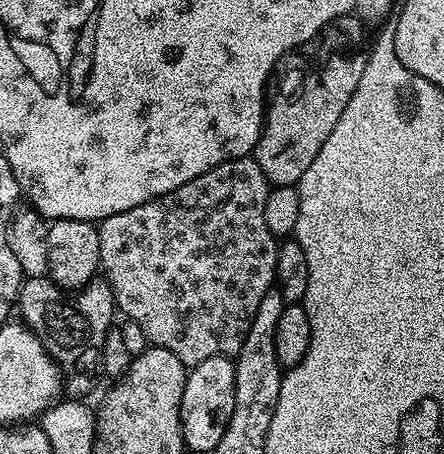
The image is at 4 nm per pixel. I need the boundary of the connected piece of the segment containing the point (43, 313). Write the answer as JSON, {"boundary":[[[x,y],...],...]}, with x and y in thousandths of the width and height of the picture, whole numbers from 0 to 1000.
{"boundary":[[[90,601],[72,615],[70,608],[54,612],[43,630],[38,694],[43,685],[41,700],[95,751],[97,767],[133,802],[146,837],[149,868],[160,874],[196,874],[214,852],[214,833],[225,833],[227,826],[223,789],[241,731],[252,718],[250,700],[264,694],[259,656],[232,610],[207,615],[185,634],[187,694],[169,685],[164,670],[149,667],[142,650],[137,634],[104,604]]]}

